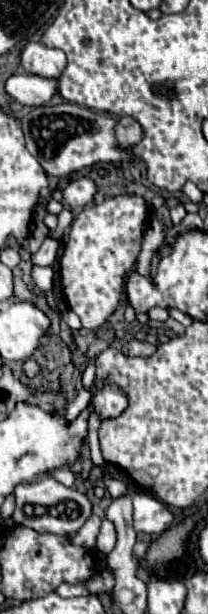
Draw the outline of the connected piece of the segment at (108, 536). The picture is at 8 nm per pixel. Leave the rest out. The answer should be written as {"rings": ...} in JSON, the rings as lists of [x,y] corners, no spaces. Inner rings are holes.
{"rings":[[[103,519],[103,521],[101,521],[101,531],[99,531],[99,535],[97,535],[97,549],[107,555],[107,553],[113,551],[115,541],[117,541],[115,525],[113,525],[109,519]]]}

